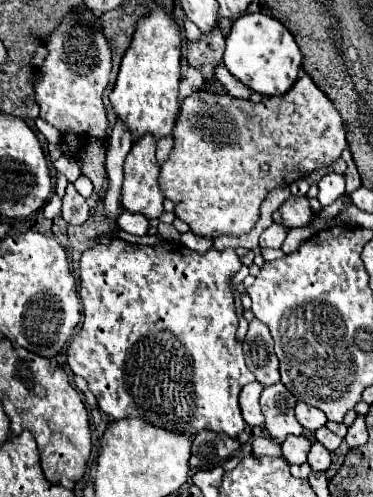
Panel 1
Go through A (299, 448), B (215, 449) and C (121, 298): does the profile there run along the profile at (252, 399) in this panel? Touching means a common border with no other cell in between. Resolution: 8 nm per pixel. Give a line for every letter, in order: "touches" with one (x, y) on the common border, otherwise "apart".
A: apart
B: apart
C: touches (239, 401)

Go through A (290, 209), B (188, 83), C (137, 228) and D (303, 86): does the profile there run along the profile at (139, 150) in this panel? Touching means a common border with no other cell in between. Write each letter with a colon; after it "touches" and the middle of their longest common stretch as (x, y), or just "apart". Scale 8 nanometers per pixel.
A: apart
B: apart
C: touches (136, 213)
D: touches (159, 184)

